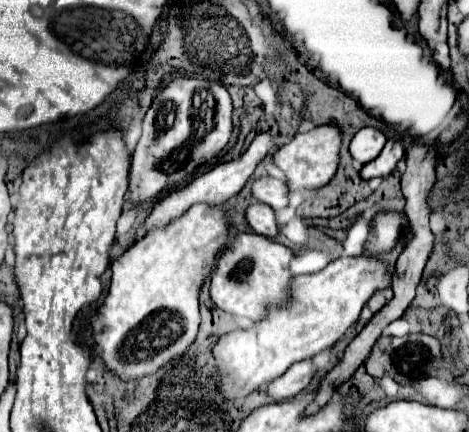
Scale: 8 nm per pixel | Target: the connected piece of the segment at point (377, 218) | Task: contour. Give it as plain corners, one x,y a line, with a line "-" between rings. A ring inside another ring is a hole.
377,212
369,220
369,238
365,242
365,252
369,256
379,256
387,254
395,248
397,240
401,238
401,228
403,228
405,214
403,212

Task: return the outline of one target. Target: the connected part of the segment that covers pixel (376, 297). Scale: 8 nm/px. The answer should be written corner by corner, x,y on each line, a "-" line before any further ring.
383,288
383,290
377,290
377,292
371,296
371,300
367,302
367,306
369,306
373,312
377,312
377,310
381,310
391,298
393,298
393,290
391,290
391,288

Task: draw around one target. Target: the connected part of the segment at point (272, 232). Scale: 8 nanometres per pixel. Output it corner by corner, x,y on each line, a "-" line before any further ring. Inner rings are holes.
253,202
247,206
245,210
245,218
249,222
249,226
253,228
255,234
267,236
267,238
275,238
279,234
279,226
275,222
275,214
273,208
261,204
261,202

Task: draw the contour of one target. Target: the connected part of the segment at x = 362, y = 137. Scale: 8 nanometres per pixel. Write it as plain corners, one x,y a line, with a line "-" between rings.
371,126
361,128
351,140
351,156
359,164
367,164
379,156
385,142
387,142
387,138
379,128
371,128

